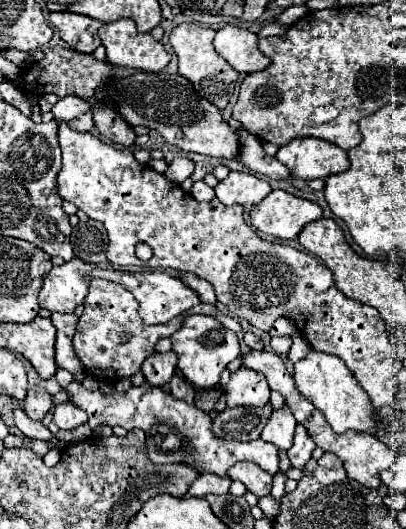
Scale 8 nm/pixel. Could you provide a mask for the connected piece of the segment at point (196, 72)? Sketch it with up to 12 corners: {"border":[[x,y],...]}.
{"border":[[183,23],[169,45],[179,73],[217,109],[239,75],[217,55],[215,29]]}

